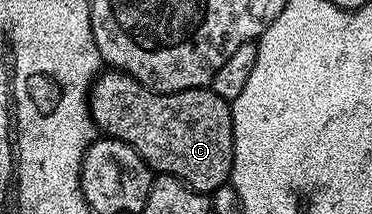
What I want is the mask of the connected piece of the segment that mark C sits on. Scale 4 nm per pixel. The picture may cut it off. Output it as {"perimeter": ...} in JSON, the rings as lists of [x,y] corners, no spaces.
{"perimeter":[[[106,70],[95,79],[88,97],[90,117],[107,137],[132,146],[155,173],[175,176],[193,192],[209,194],[230,179],[234,165],[234,127],[231,101],[220,98],[213,88],[189,88],[183,92],[153,92],[125,72]]]}

